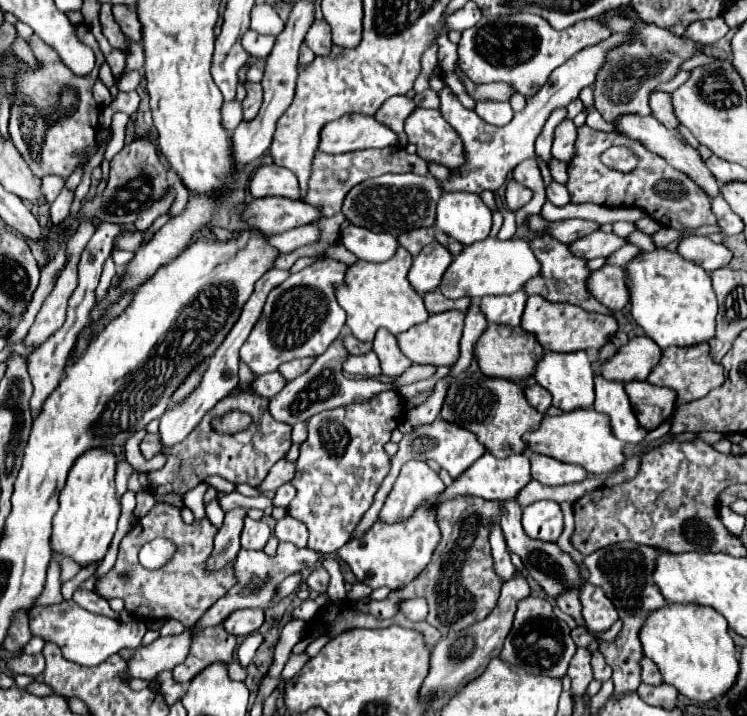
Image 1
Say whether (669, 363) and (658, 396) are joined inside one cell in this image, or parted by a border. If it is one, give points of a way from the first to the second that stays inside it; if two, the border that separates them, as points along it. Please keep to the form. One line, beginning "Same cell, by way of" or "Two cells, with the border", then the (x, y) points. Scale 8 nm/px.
Two cells, with the border (646, 380), (652, 385), (674, 390), (677, 395), (675, 402), (676, 410)

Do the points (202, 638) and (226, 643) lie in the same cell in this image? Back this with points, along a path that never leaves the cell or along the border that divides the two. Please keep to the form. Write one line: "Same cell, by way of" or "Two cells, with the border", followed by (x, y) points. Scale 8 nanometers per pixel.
Same cell, by way of (214, 642)

